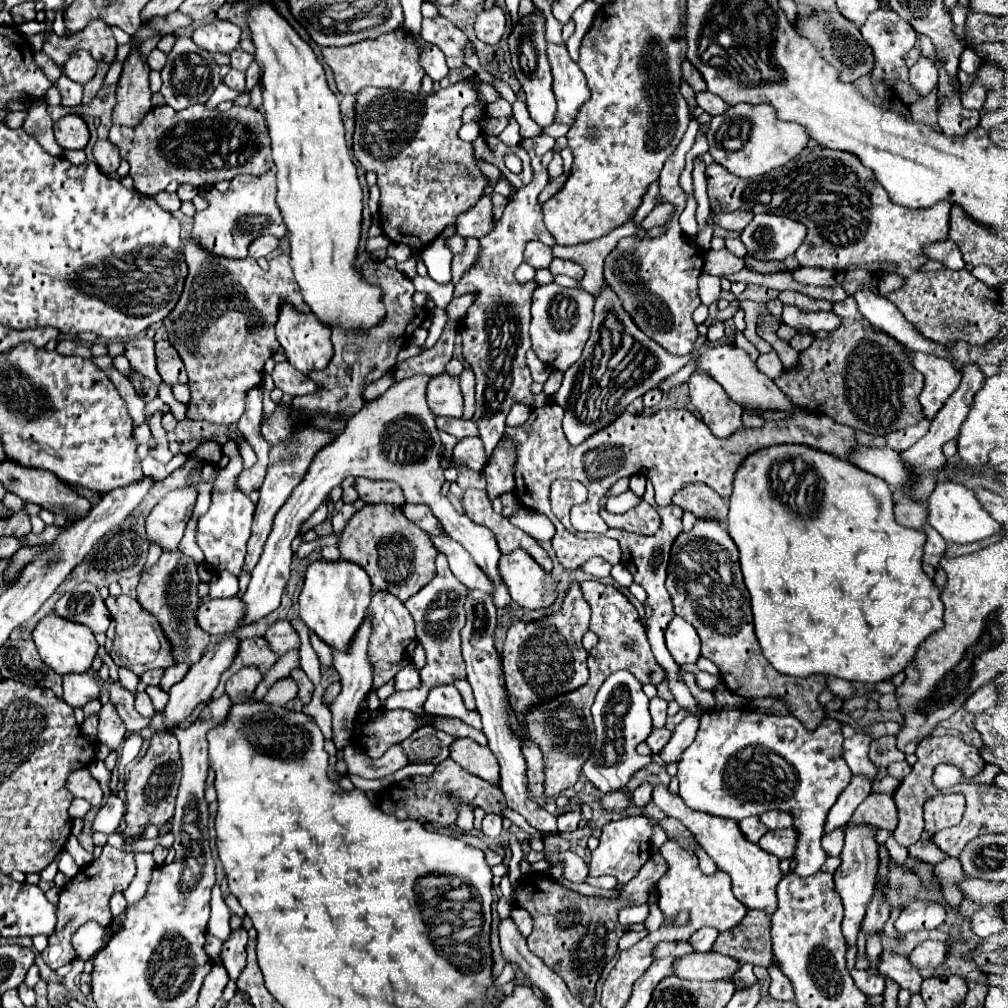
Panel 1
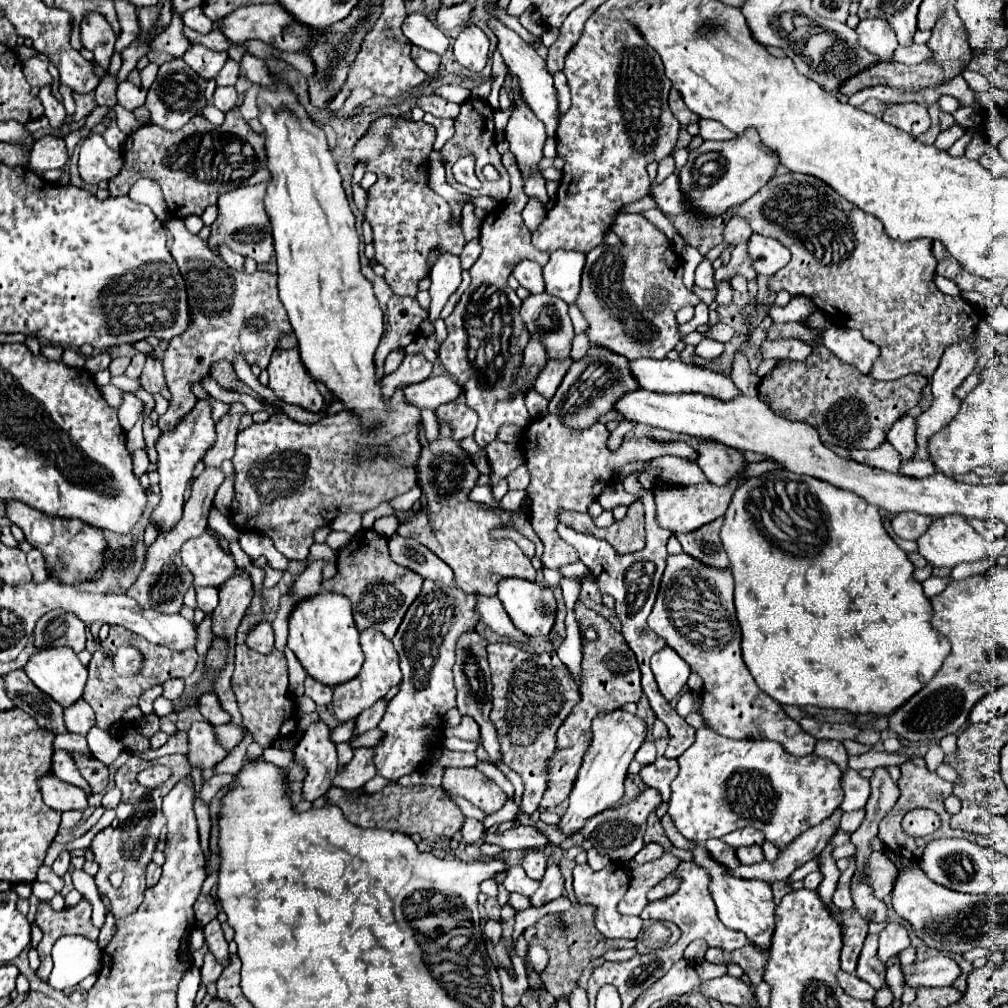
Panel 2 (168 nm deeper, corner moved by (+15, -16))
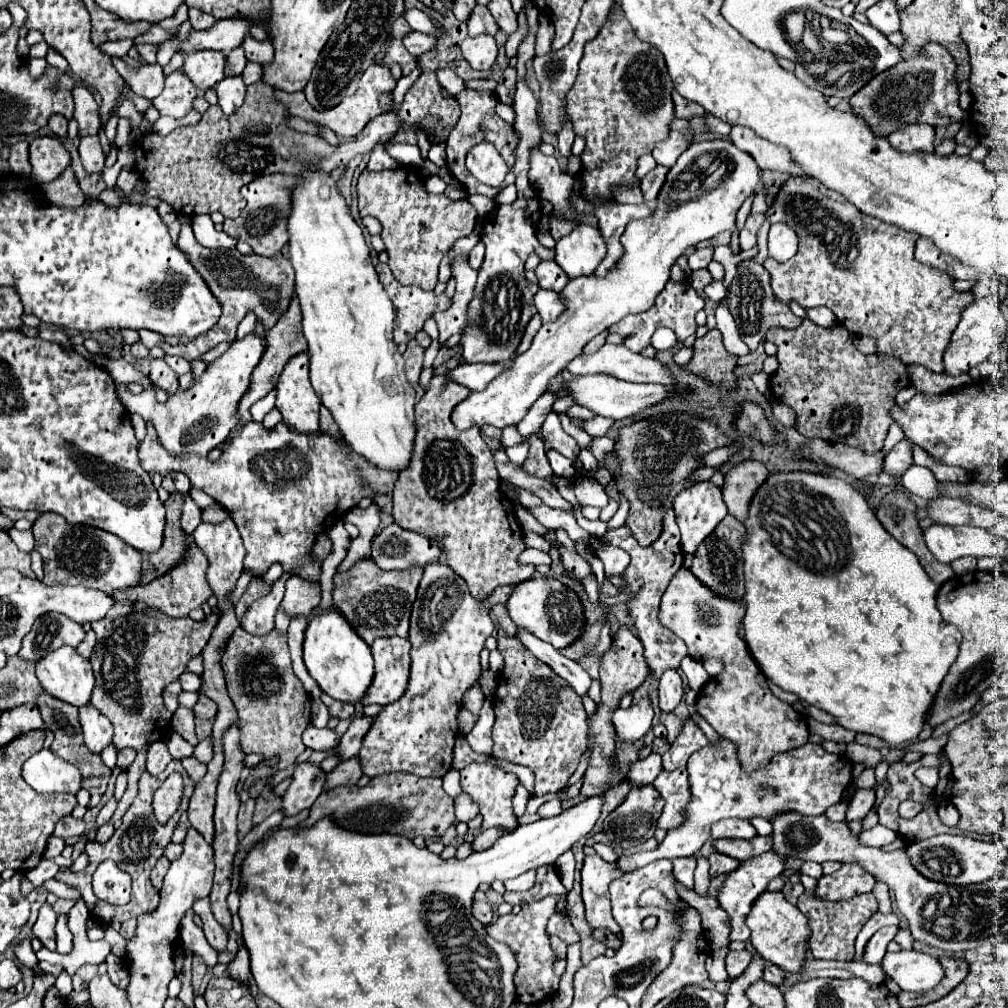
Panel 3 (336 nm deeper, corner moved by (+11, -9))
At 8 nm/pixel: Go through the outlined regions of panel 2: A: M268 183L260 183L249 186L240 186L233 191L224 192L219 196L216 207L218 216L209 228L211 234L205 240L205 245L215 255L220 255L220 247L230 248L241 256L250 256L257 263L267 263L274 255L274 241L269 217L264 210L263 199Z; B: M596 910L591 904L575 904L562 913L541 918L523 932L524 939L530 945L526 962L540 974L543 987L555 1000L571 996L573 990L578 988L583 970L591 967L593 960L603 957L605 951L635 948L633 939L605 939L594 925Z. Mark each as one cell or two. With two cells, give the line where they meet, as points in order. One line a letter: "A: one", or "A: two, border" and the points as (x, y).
A: one
B: two, border (530, 946), (540, 944), (547, 953), (547, 963), (540, 973)

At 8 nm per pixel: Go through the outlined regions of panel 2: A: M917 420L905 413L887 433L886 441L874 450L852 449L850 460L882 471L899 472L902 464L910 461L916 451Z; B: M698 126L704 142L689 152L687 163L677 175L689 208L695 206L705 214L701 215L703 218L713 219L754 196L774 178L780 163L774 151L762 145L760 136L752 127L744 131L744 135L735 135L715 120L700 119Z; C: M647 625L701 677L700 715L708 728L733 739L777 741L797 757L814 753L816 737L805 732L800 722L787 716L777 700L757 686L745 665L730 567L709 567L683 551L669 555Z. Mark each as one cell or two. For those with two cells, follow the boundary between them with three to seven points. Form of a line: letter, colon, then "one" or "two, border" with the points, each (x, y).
A: two, border (885, 441), (888, 441), (896, 449), (904, 462)
B: two, border (736, 135), (725, 140), (704, 140)
C: one

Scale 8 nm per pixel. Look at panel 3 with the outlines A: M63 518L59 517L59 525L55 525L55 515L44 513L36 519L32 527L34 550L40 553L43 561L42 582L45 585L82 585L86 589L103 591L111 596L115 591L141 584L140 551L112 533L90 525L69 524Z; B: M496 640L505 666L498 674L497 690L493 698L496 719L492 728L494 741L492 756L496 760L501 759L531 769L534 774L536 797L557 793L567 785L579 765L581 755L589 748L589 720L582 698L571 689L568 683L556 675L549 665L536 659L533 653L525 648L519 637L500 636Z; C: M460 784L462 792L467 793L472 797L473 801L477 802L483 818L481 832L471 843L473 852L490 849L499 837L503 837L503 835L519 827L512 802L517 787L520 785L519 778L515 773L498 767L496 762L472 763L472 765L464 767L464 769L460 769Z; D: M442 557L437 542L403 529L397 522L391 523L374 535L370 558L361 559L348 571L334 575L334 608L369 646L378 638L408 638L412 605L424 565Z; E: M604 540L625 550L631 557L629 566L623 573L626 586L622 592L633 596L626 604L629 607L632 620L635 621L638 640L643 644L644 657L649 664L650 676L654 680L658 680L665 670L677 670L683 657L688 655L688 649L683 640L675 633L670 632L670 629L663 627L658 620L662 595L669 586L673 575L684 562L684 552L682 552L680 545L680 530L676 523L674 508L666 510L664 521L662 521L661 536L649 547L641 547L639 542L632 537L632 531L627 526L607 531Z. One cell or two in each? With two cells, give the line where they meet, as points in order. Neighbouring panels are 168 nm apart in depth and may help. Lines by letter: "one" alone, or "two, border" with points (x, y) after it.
A: one
B: one
C: two, border (480, 830), (499, 827), (506, 833)
D: two, border (370, 557), (380, 568), (385, 570), (403, 569), (411, 565), (423, 567)
E: one

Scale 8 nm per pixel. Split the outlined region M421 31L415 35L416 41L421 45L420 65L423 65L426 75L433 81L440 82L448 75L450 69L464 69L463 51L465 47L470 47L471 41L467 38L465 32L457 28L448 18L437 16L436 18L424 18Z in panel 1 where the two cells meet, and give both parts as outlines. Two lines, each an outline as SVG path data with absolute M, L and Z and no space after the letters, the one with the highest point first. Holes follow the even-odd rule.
M424 18L421 31L418 34L425 42L434 44L443 52L449 69L464 69L463 51L470 47L471 41L465 32L457 28L448 18Z
M415 35L415 37L419 45L421 45L420 65L423 65L426 75L434 84L440 82L450 71L443 52L441 52L440 48L434 47L434 44L425 42L419 35Z

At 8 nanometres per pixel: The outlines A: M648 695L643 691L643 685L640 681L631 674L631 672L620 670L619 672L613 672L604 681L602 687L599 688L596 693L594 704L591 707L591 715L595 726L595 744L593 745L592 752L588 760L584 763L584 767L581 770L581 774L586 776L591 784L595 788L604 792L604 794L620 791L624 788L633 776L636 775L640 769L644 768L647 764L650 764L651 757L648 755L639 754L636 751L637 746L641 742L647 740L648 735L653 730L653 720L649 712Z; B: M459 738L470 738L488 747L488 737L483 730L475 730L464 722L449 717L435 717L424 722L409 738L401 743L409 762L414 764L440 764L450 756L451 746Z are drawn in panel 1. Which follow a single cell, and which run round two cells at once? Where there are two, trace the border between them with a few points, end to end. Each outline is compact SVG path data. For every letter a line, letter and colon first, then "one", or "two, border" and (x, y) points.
A: one
B: two, border (430, 721), (432, 726), (457, 736)

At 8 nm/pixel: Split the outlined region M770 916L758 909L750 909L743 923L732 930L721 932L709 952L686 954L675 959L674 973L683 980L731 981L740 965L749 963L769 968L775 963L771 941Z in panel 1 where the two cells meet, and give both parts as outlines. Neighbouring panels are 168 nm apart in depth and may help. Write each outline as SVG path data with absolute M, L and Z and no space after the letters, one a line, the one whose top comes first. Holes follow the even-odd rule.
M750 909L739 927L719 933L711 951L731 956L741 964L769 968L775 963L771 929L771 919L766 912Z
M717 952L686 954L675 959L674 973L683 980L731 981L740 968L741 962L731 956Z

